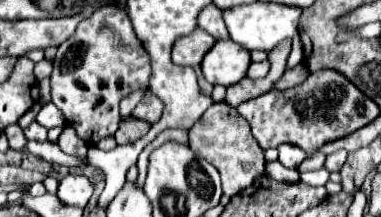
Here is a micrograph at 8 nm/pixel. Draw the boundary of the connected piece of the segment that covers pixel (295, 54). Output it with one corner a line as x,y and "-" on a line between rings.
298,36
294,38
294,44
292,44
292,50
288,54
288,62
286,62
286,68
292,68
292,66
298,66
302,62
302,44
298,40

